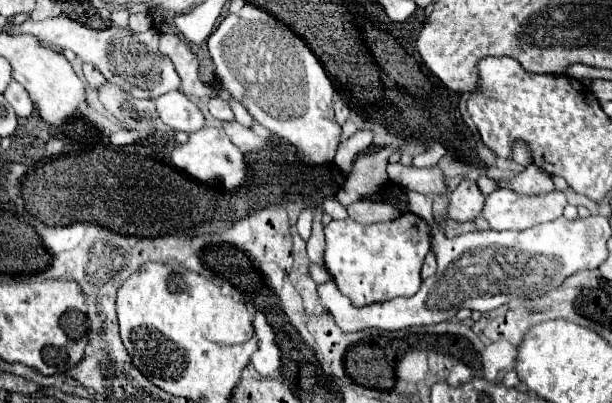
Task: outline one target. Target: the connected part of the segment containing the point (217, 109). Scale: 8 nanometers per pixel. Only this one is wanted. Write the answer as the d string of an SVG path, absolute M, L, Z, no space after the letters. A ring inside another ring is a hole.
M211 98L211 102L209 102L209 112L211 112L215 118L219 118L219 120L233 120L233 112L231 112L229 104L227 104L225 100L221 100L221 98Z

